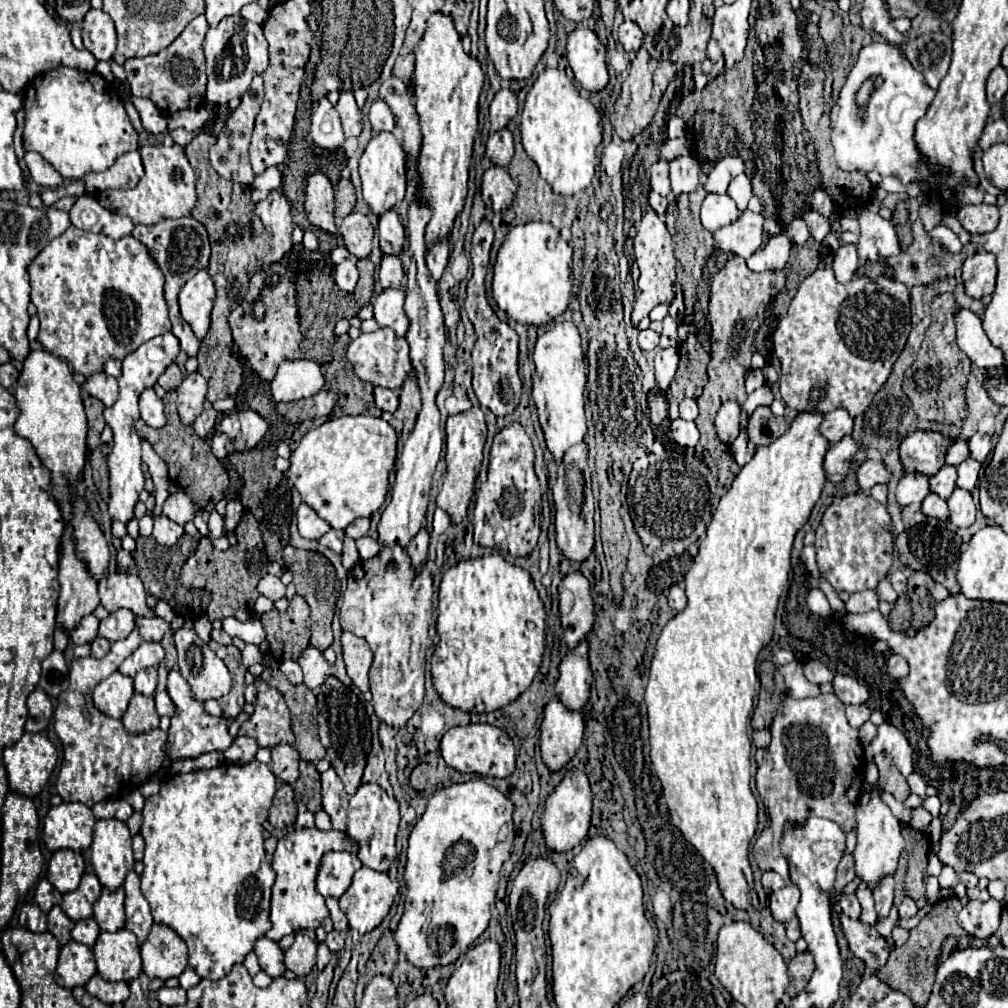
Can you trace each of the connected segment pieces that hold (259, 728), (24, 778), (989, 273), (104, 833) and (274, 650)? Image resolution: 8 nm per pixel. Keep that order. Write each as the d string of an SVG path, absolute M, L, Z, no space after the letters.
M256 678L254 684L258 690L258 700L250 720L242 724L246 736L252 736L260 748L274 748L280 742L294 744L290 712L282 700L282 694L270 688L262 678Z
M24 732L16 744L4 750L4 764L6 764L10 790L20 792L28 798L34 798L42 790L42 786L48 782L56 766L56 760L58 760L58 750L44 732Z
M978 250L974 256L968 256L962 266L962 278L968 296L990 296L996 286L996 256L984 250Z
M96 820L94 826L94 842L92 842L92 866L94 872L104 888L110 892L116 892L116 888L124 886L126 874L134 866L134 856L132 856L132 836L128 832L128 826L120 820Z
M294 596L286 612L272 610L262 614L270 654L276 662L296 660L310 642L310 608L302 596Z

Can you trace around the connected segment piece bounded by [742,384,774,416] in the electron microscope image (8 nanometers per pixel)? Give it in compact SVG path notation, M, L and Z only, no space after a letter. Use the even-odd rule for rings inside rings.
M764 384L762 388L758 388L758 390L754 390L752 394L748 394L746 402L742 404L742 410L750 416L758 406L770 406L770 404L772 404L772 400L774 400L772 390L770 390L770 386L768 386L768 384Z

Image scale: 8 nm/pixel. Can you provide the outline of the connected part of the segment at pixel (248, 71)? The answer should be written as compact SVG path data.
M240 14L226 16L224 20L220 20L216 28L210 28L206 32L204 54L206 54L206 74L208 74L208 90L206 90L208 110L226 104L232 98L240 98L250 88L252 78L268 68L268 42L262 34L262 28L242 18Z

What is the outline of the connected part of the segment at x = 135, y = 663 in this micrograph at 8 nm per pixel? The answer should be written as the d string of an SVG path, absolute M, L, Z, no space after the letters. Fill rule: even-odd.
M142 642L122 664L120 664L120 672L128 674L128 676L136 676L138 670L142 668L150 668L150 666L158 666L164 660L164 650L158 642Z

